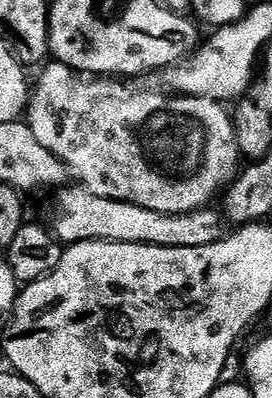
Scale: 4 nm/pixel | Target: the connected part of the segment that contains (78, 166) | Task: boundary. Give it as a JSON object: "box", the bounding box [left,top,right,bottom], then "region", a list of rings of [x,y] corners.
{"box":[28,62,240,216],"region":[[[57,62],[47,63],[42,70],[38,76],[38,88],[36,84],[28,101],[29,126],[45,150],[62,160],[75,177],[78,175],[83,180],[79,181],[86,191],[175,216],[205,209],[211,203],[209,200],[239,175],[240,153],[234,122],[231,113],[225,112],[219,101],[167,94],[165,91],[142,92],[131,100],[110,100],[91,112],[85,112],[81,98],[69,96],[66,92],[102,92],[107,84],[105,79],[87,78]]]}

